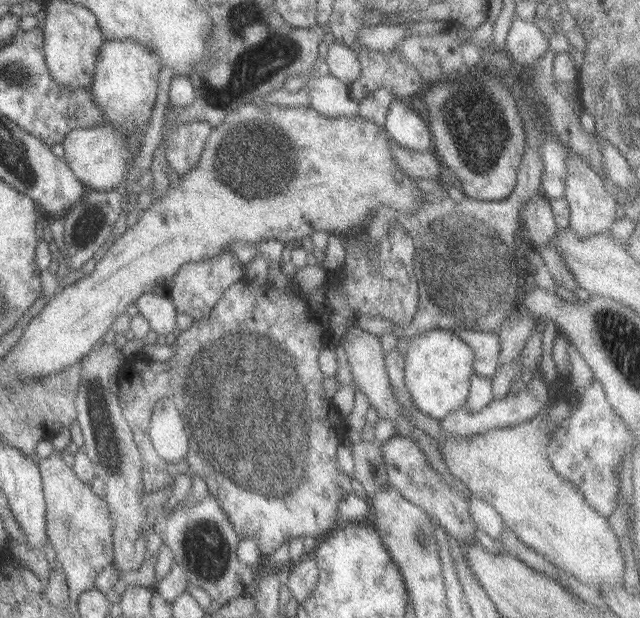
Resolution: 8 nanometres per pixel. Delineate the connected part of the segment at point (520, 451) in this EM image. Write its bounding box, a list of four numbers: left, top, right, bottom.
[438,394,623,591]

